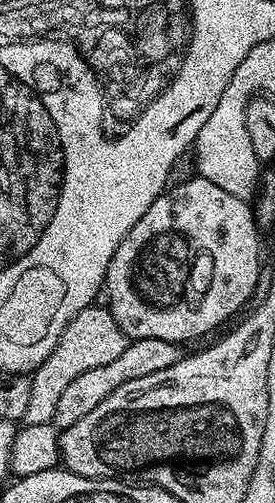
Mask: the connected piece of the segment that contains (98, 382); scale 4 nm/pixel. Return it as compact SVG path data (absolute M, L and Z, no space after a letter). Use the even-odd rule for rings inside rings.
M132 339L122 355L113 359L110 363L105 363L100 367L91 368L85 371L76 379L73 379L63 390L59 396L56 417L60 421L59 428L61 430L69 429L78 419L82 419L82 415L90 415L90 411L94 411L94 407L98 407L98 403L102 403L102 399L106 399L106 395L113 393L118 387L122 387L122 383L126 383L130 379L142 379L145 375L154 375L158 371L166 371L166 367L174 367L174 363L178 363L182 356L181 346L174 341L166 339Z

